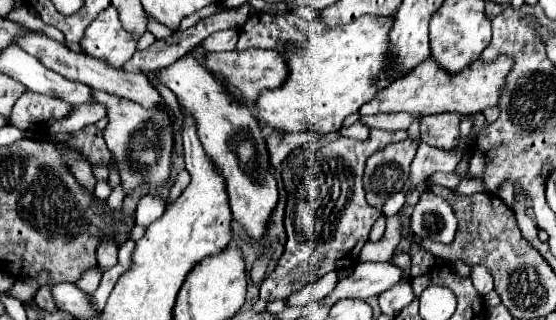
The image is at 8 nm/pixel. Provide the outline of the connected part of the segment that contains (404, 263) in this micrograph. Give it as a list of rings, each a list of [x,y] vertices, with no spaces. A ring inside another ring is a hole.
[[[397,253],[397,255],[391,259],[391,263],[397,265],[397,267],[403,271],[403,279],[409,279],[411,267],[411,257],[409,257],[409,253]]]

